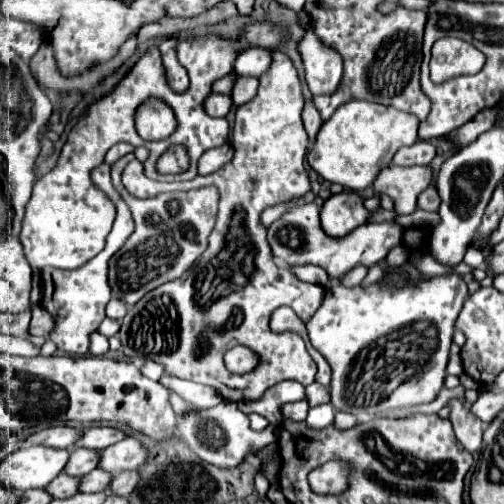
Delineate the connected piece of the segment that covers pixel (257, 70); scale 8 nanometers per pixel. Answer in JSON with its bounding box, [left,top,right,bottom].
[235,47,273,78]

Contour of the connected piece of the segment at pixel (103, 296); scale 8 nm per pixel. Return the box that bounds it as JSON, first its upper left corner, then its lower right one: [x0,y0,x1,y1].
[41,144,135,354]

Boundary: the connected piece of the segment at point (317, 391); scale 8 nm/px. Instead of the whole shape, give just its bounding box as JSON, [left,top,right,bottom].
[307,382,329,406]

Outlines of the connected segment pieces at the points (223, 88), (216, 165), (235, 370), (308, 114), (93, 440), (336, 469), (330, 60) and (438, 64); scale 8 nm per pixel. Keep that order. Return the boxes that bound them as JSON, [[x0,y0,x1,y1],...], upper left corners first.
[[213,74,237,94],[197,144,233,174],[225,346,259,374],[301,100,323,142],[77,426,127,450],[313,462,349,492],[299,30,343,96],[431,36,485,82]]

